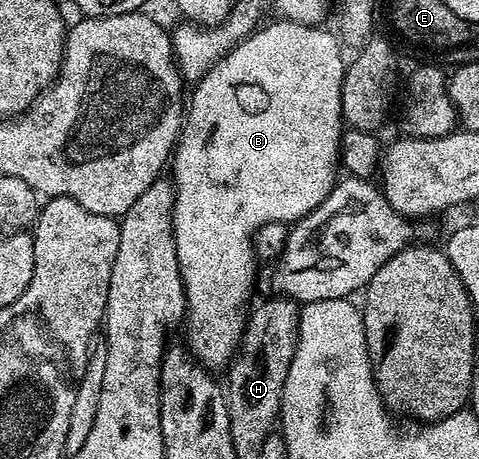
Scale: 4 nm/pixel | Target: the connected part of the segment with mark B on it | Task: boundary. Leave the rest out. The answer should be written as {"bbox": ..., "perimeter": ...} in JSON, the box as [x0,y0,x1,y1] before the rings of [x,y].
{"bbox":[169,17,345,369],"perimeter":[[[282,17],[274,20],[276,23],[264,22],[262,26],[251,32],[246,39],[242,39],[240,43],[235,44],[231,48],[231,52],[228,53],[224,59],[217,61],[217,65],[213,65],[213,69],[209,69],[209,73],[203,75],[202,79],[198,80],[194,84],[195,92],[190,92],[189,106],[185,111],[185,122],[183,124],[183,130],[179,136],[179,142],[173,152],[173,158],[169,163],[169,175],[175,184],[175,204],[173,205],[173,229],[175,230],[175,244],[177,245],[177,261],[179,262],[179,268],[183,274],[183,288],[187,294],[187,306],[189,308],[189,323],[191,319],[191,328],[187,331],[186,342],[189,344],[189,350],[191,355],[195,357],[207,369],[214,369],[213,367],[220,367],[220,369],[226,368],[228,364],[234,360],[240,344],[243,342],[243,329],[245,326],[245,320],[249,314],[249,307],[246,307],[246,303],[251,299],[251,286],[255,283],[255,263],[257,264],[257,256],[255,254],[255,241],[254,235],[257,233],[257,229],[261,229],[261,225],[266,223],[285,223],[288,225],[294,224],[296,221],[305,218],[313,209],[317,209],[317,205],[321,205],[321,201],[325,201],[325,197],[329,197],[329,193],[333,190],[337,182],[337,174],[340,170],[341,164],[339,161],[339,145],[343,142],[343,132],[345,130],[345,122],[342,113],[342,83],[345,70],[345,60],[343,61],[343,53],[345,53],[345,47],[343,43],[337,38],[334,30],[326,31],[326,26],[312,25],[310,23],[298,23],[292,19],[285,19]]]}

